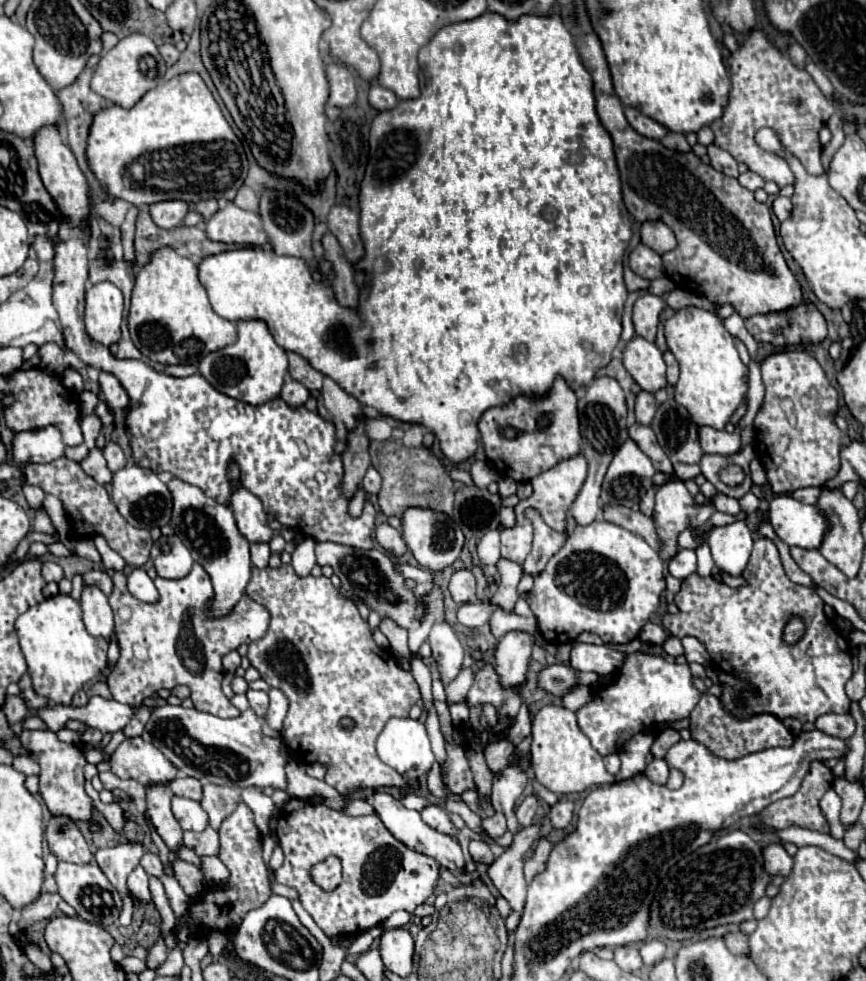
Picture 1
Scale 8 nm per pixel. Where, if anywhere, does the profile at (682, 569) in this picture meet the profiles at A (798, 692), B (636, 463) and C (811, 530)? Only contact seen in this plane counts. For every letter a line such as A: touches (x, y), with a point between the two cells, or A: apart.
A: touches (688, 575)
B: apart
C: apart

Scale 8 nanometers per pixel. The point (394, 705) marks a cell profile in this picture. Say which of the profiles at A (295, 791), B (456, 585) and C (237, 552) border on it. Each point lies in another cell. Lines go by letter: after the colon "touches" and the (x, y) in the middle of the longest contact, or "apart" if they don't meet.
A: touches (334, 787)
B: apart
C: touches (249, 579)

